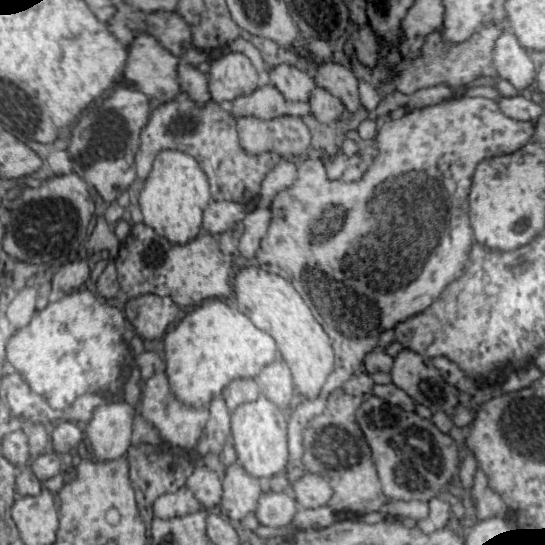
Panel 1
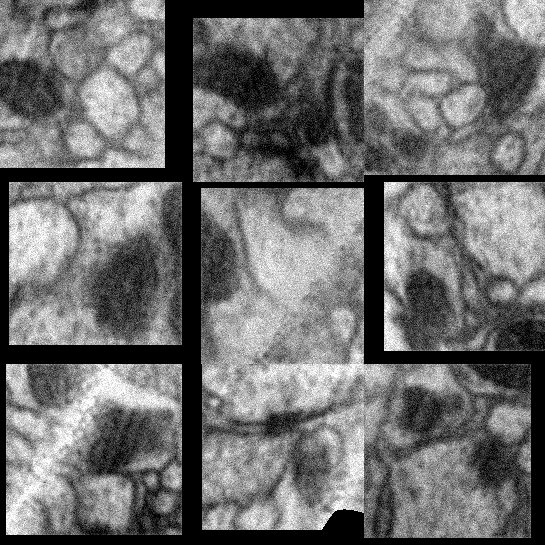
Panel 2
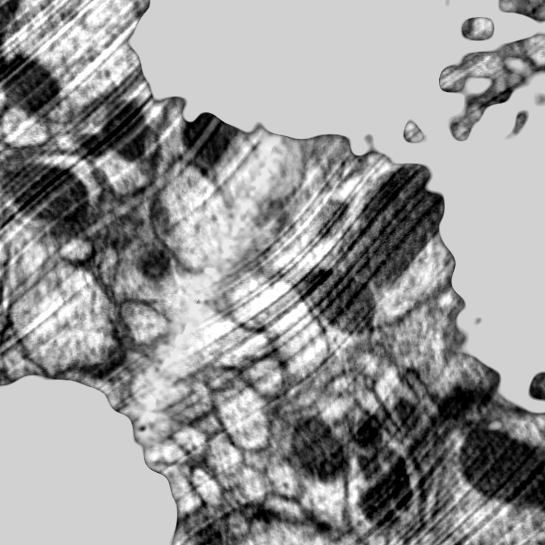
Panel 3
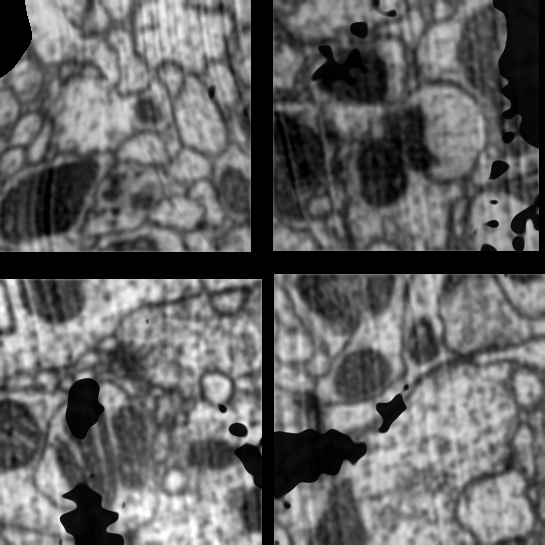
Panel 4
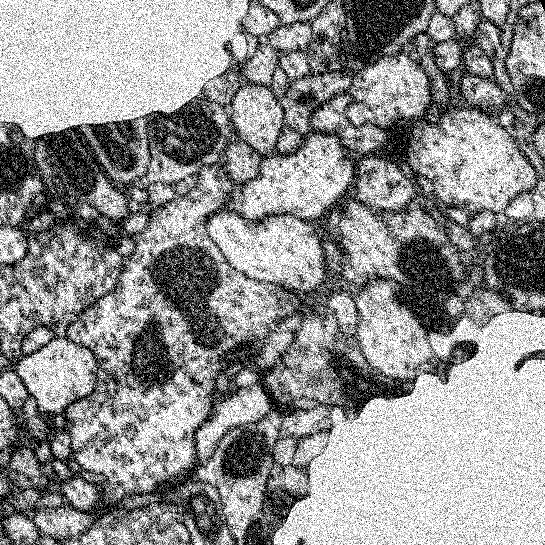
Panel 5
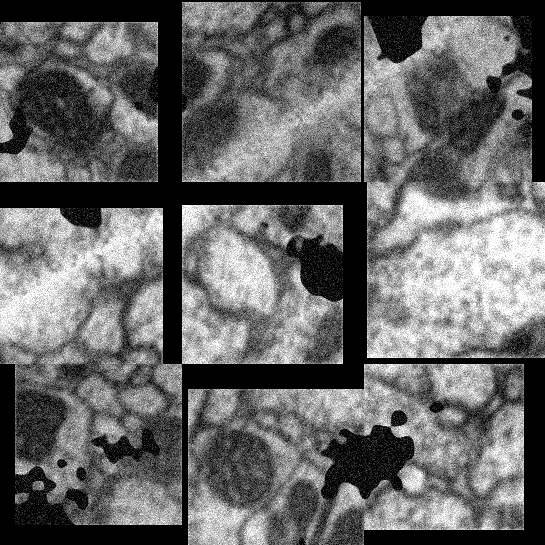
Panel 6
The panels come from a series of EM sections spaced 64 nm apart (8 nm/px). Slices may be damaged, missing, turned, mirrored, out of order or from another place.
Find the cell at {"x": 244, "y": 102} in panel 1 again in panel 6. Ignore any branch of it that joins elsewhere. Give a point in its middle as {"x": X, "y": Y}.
{"x": 384, "y": 119}

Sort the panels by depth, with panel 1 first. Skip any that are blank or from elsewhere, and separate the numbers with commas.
1, 3, 2, 5, 4, 6

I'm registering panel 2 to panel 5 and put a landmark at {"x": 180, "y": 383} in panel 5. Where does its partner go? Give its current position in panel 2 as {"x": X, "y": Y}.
{"x": 132, "y": 340}

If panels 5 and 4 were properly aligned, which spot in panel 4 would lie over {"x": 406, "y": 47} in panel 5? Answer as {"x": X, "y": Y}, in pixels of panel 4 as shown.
{"x": 53, "y": 154}

